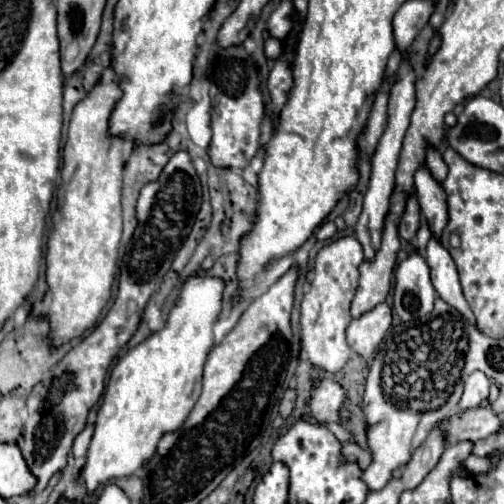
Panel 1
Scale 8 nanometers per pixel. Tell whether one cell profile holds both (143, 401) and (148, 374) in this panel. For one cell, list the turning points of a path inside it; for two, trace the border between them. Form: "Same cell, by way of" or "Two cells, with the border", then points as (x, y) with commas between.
Same cell, by way of (146, 388)

